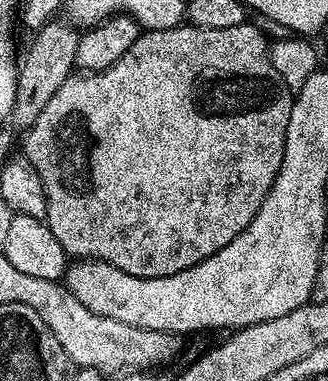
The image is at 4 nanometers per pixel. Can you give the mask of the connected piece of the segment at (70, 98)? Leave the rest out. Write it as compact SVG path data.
M182 24L166 30L146 30L111 64L111 68L96 72L73 72L60 84L55 96L28 129L24 131L23 157L39 172L39 180L45 193L45 217L55 240L65 249L66 255L77 260L96 258L131 276L162 278L175 272L183 272L219 252L239 232L251 224L255 212L263 204L271 184L281 167L283 148L287 136L287 120L291 116L294 91L280 78L272 64L270 39L265 39L252 24L235 28L199 28Z

